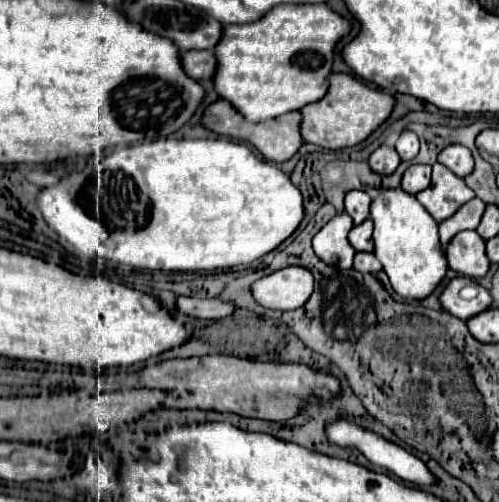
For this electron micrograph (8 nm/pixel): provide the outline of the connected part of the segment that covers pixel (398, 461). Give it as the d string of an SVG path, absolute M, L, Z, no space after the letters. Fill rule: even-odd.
M334 420L334 422L330 422L326 426L326 434L328 434L330 442L334 442L334 444L338 444L342 448L356 448L356 450L360 450L370 462L374 462L374 464L378 464L378 466L394 472L398 478L402 478L406 482L414 482L418 486L430 486L430 484L434 484L434 476L430 474L430 470L426 468L426 464L420 458L416 458L414 454L406 452L404 448L400 448L400 446L384 440L382 436L378 436L374 432L368 432L368 430L356 426L352 422L348 422L348 420Z

